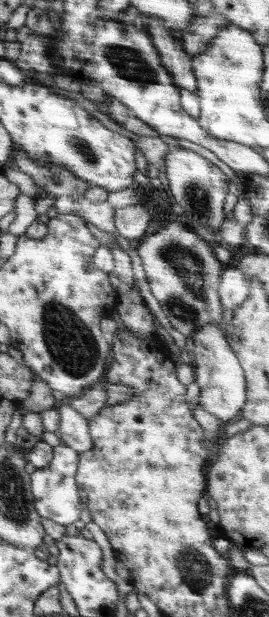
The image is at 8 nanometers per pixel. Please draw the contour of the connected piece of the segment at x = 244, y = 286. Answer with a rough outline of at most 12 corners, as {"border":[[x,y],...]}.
{"border":[[238,268],[222,273],[220,301],[236,310],[250,295],[246,273]]}

